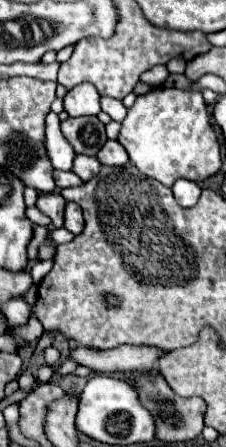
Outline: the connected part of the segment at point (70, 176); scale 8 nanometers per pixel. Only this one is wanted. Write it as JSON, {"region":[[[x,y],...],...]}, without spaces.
{"region":[[[55,170],[55,172],[53,172],[53,178],[55,178],[55,184],[57,184],[59,190],[61,190],[61,188],[67,188],[67,186],[79,186],[79,184],[83,184],[83,180],[75,176],[75,172]]]}

